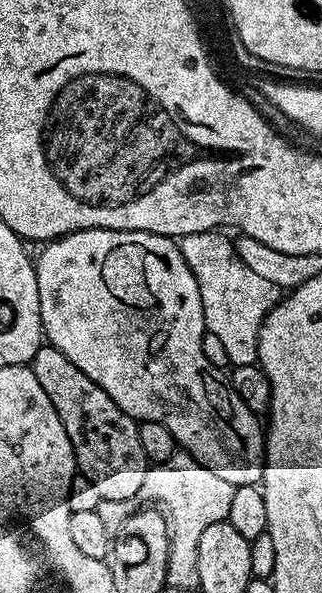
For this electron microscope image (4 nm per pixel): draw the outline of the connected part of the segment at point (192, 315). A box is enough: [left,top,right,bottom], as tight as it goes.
[35,229,265,486]

